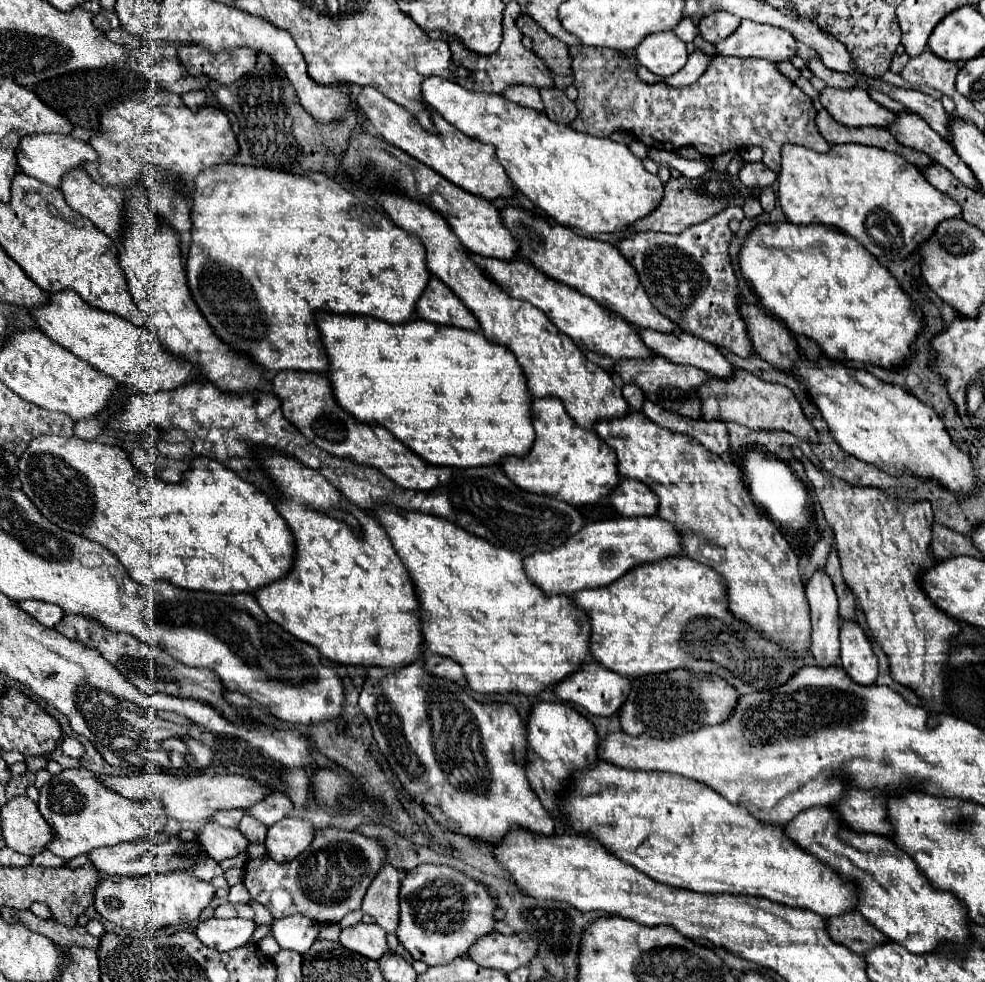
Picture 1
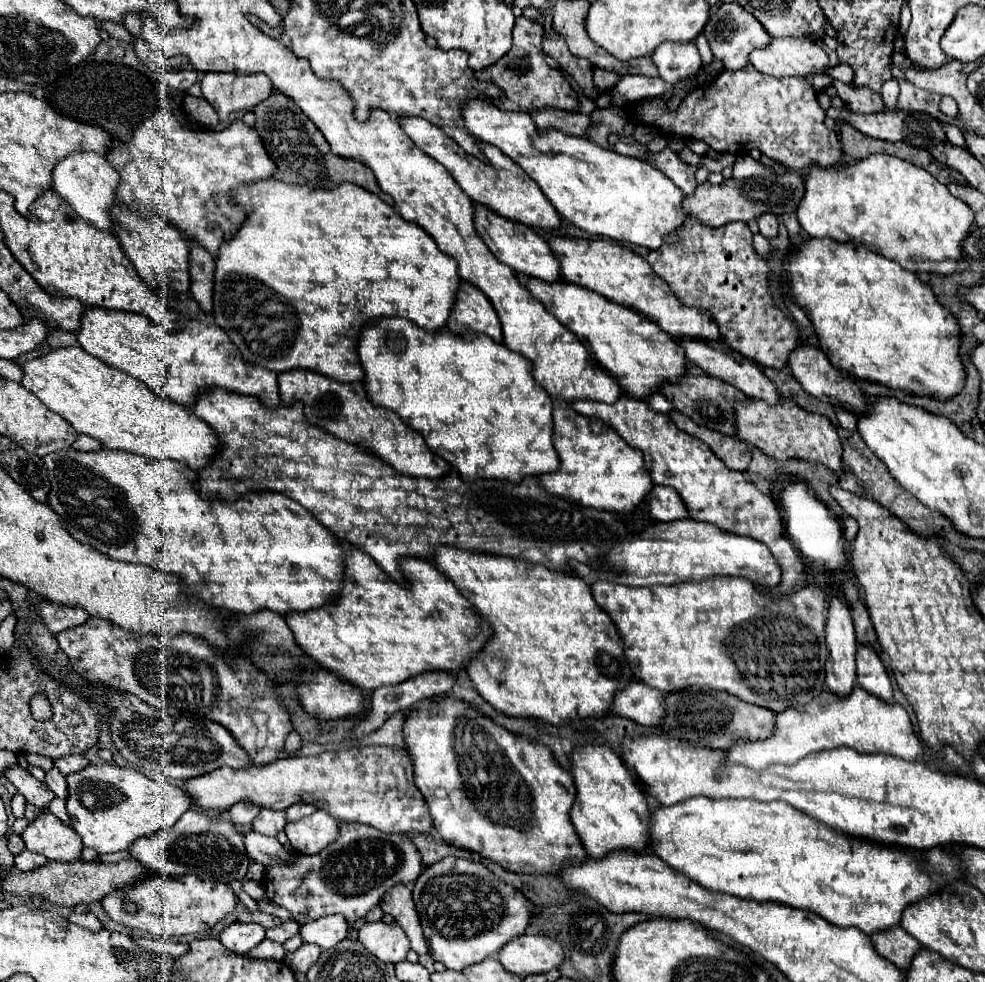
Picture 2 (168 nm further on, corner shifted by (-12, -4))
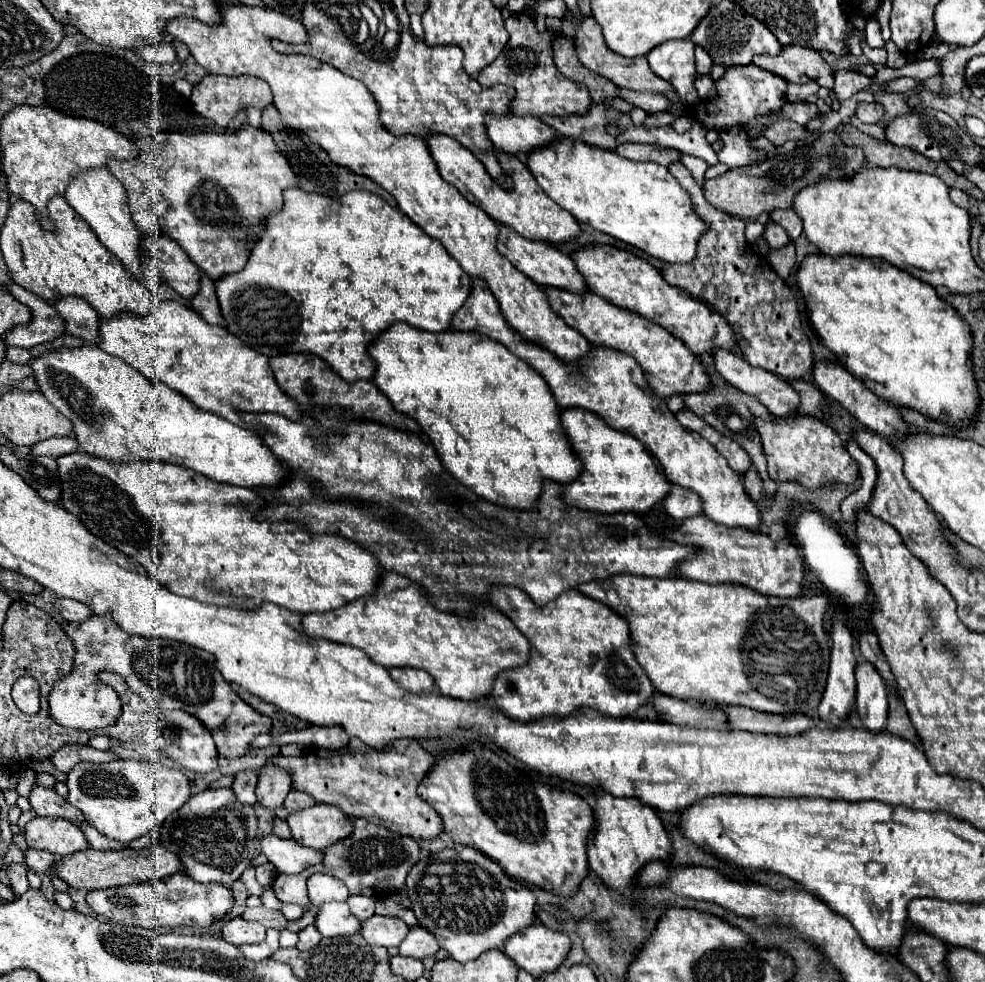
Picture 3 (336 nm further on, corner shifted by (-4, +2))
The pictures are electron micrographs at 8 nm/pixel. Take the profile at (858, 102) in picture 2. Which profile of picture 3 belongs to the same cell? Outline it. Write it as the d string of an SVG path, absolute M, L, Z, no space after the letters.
M861 103L857 107L857 113L855 115L863 123L879 123L883 119L883 115L885 115L885 109L879 103Z

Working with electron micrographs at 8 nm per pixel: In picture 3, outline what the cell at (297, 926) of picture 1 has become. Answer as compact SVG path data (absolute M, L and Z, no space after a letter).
M323 903L315 925L323 937L347 937L361 931L361 921L349 911L347 903Z

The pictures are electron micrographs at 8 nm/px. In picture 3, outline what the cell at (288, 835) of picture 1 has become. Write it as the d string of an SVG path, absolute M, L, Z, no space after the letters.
M321 803L309 809L293 811L287 823L293 831L293 839L299 845L319 849L319 851L349 837L353 831L351 817L345 811Z

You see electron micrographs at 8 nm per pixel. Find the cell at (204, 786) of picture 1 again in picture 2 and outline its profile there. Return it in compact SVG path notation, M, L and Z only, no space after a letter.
M349 747L315 757L283 757L269 765L245 769L221 767L183 781L183 791L191 797L197 811L209 815L225 813L235 803L253 803L275 811L283 811L295 803L309 803L327 811L337 821L365 823L383 833L429 833L433 829L427 805L423 817L423 795L413 783L411 759L399 747Z

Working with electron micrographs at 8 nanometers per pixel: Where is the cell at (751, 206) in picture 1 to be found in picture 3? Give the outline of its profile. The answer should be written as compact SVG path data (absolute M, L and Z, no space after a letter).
M769 223L765 227L765 239L767 239L767 243L769 243L771 249L781 249L781 247L785 247L785 245L791 243L789 235L785 233L785 229L781 225L777 225L777 223Z

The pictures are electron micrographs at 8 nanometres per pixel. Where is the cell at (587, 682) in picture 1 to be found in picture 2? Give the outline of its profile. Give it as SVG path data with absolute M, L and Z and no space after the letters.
M631 681L629 687L615 693L611 713L647 727L655 727L655 721L659 721L659 713L663 713L661 707L663 693L659 689L653 689L639 681Z

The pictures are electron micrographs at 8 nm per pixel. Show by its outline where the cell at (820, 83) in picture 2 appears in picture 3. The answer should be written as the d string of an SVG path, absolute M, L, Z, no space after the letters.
M835 71L835 97L839 101L853 97L855 93L871 85L871 77L857 71Z

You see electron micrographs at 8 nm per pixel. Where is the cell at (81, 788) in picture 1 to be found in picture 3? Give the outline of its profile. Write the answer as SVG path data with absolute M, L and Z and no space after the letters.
M119 759L111 763L77 763L69 771L67 787L67 801L87 815L89 825L93 825L103 835L125 843L165 823L165 819L181 809L191 797L191 783L179 769L135 759Z

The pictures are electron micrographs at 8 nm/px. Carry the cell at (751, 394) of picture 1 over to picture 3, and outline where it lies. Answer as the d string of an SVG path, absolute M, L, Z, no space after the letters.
M791 417L791 419L775 419L767 423L763 419L755 419L755 427L761 435L761 443L767 457L769 475L773 481L797 481L805 489L817 489L821 485L845 483L851 485L859 477L859 463L847 453L841 437L817 417Z

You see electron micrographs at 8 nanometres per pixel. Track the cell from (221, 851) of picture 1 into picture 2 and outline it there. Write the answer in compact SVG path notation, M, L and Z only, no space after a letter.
M249 831L243 835L243 843L247 855L261 865L277 865L289 857L289 851L281 847L275 837L263 837L255 831Z

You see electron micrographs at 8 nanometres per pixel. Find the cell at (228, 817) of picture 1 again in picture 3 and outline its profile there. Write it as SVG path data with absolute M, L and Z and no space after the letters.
M245 769L245 771L237 773L237 775L235 775L235 781L233 781L235 797L237 797L241 803L255 805L255 803L257 803L255 785L257 785L257 773L255 773L255 771Z

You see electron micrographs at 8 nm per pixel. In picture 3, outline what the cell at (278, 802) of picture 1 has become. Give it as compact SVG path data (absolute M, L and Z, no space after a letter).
M291 789L283 805L285 805L287 811L299 811L299 809L307 809L307 807L315 805L315 799L311 795L307 795L307 793L301 793L297 789Z

